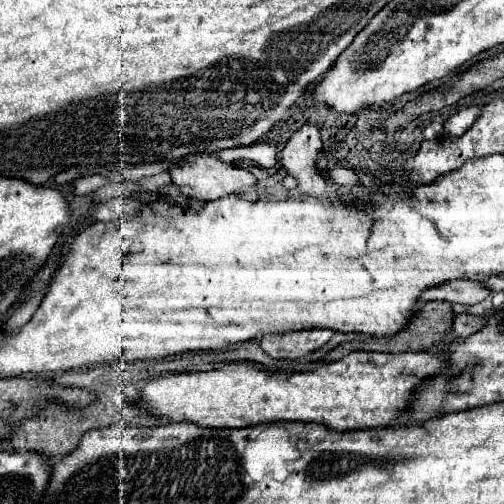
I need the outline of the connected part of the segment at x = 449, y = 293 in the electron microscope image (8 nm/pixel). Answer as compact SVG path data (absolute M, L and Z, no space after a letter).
M453 279L435 287L429 287L421 293L419 305L427 301L449 301L449 303L463 303L475 305L489 295L489 289L481 281L471 279Z

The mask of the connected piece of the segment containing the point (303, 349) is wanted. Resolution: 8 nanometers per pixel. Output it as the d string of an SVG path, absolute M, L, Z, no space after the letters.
M307 329L307 331L289 331L279 335L261 337L261 349L273 359L297 359L329 341L333 329Z

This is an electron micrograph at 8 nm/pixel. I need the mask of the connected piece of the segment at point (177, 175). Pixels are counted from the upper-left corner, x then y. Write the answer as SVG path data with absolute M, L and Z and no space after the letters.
M197 153L187 157L187 163L183 167L175 167L169 171L173 177L173 183L179 187L179 191L189 199L203 199L203 201L215 201L227 195L239 195L247 191L249 187L257 185L257 179L251 171L241 169L231 163L223 163L207 153Z

